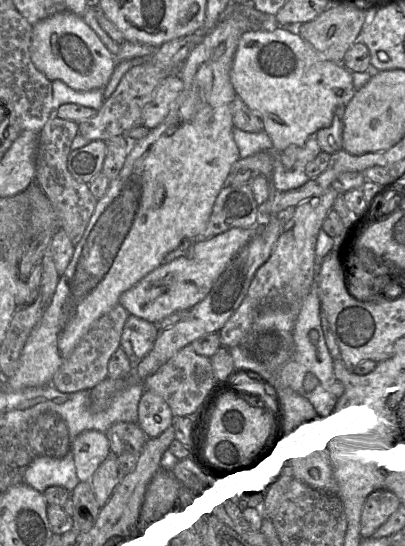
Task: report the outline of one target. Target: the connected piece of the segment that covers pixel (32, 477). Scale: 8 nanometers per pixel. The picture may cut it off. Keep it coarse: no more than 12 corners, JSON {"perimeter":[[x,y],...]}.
{"perimeter":[[72,451],[63,458],[35,458],[24,477],[41,493],[80,482]]}

